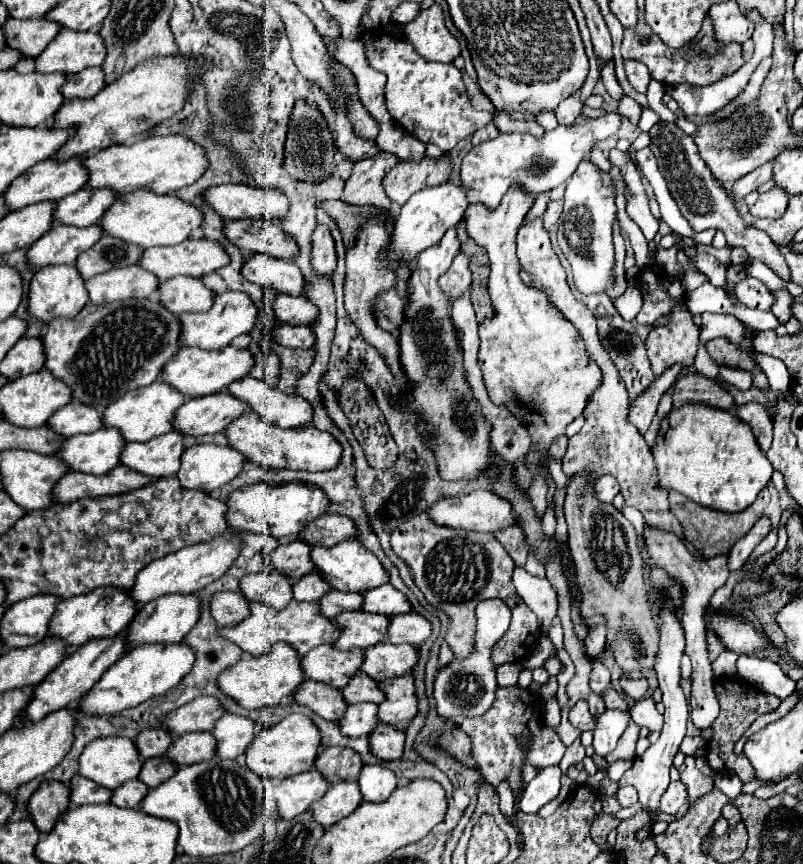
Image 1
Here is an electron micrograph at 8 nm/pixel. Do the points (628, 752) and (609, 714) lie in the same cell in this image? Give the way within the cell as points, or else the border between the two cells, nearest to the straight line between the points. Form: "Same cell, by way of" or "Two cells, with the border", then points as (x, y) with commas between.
Two cells, with the border (606, 758), (606, 755), (616, 748), (618, 741), (631, 720)

